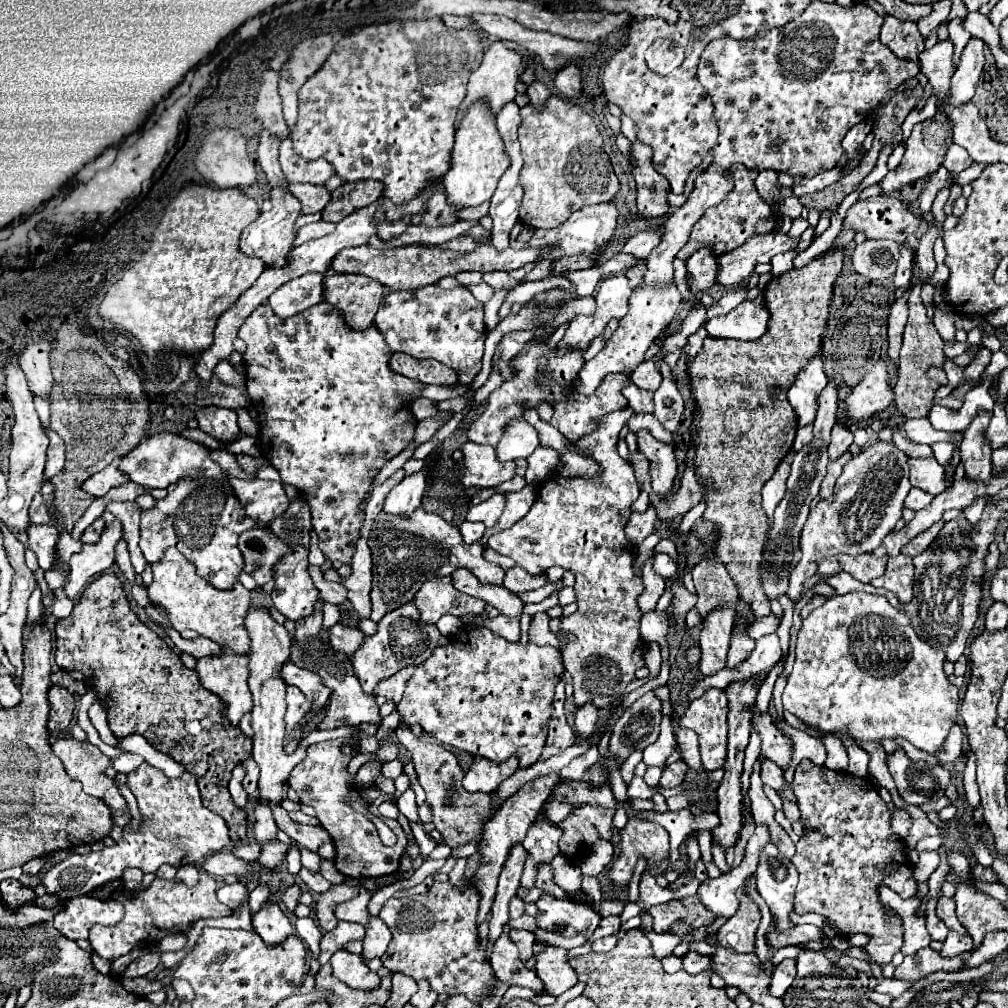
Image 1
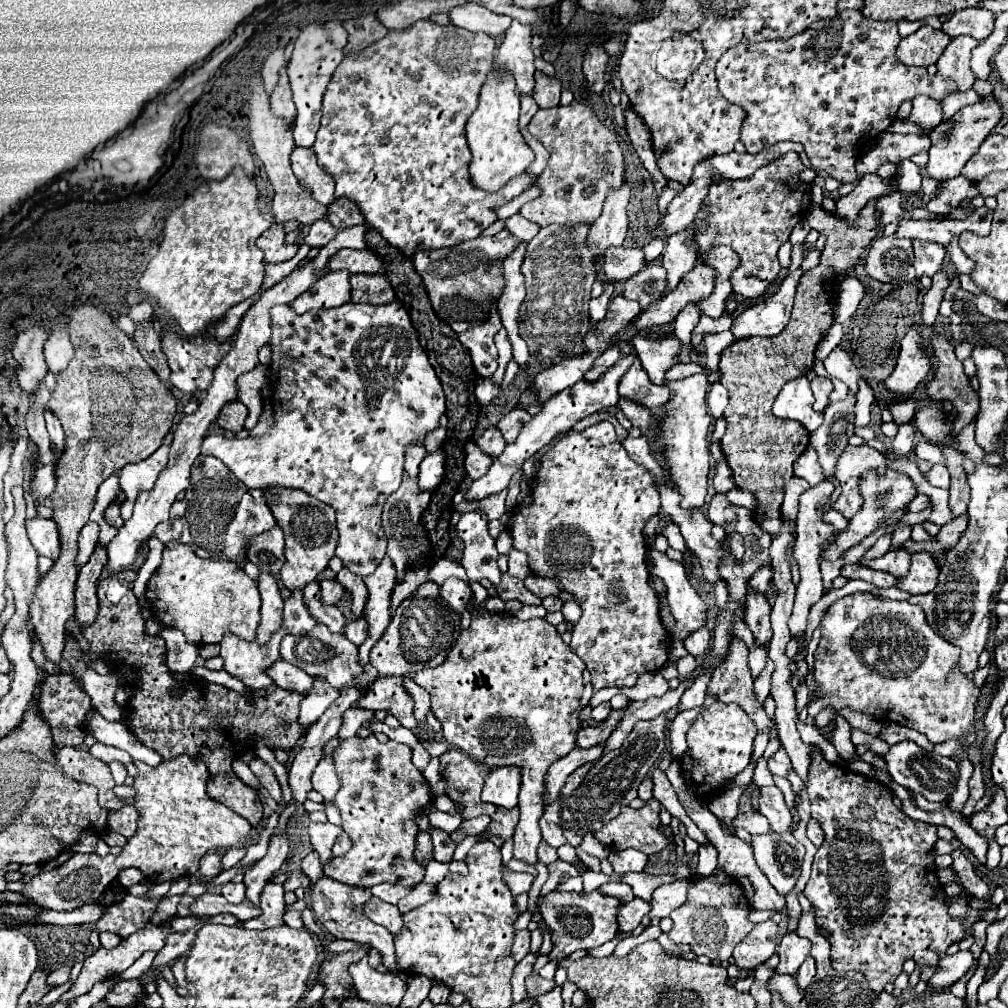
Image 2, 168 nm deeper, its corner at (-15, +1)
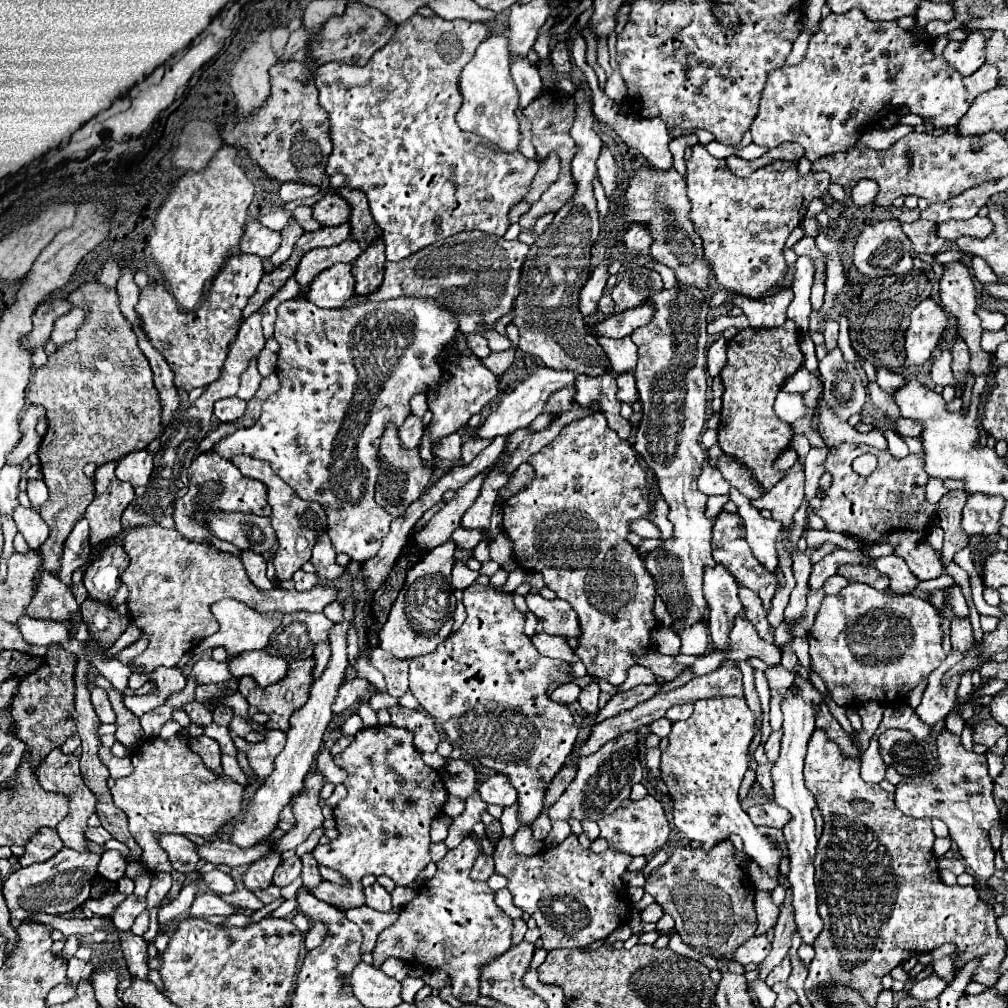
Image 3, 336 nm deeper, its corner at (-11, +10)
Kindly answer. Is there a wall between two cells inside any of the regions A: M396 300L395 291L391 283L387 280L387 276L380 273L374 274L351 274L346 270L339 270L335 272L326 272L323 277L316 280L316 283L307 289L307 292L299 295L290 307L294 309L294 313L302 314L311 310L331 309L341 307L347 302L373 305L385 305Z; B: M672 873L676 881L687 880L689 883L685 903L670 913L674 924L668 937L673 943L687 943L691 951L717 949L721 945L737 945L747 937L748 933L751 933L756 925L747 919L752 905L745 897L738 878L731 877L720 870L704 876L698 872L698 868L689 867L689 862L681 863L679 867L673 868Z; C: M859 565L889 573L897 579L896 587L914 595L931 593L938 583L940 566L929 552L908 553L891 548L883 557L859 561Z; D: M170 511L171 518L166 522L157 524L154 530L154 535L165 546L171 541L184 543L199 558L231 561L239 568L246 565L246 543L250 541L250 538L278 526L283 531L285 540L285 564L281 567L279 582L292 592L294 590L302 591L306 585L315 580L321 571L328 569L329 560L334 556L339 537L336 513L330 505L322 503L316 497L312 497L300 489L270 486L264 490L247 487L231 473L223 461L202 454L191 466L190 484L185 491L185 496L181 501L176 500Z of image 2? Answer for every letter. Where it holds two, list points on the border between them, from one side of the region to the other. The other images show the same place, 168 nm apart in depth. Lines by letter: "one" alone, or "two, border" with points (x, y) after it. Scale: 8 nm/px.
A: two, border (351, 274), (349, 283), (352, 301)
B: one
C: two, border (911, 554), (908, 572), (897, 580)
D: two, border (264, 490), (266, 504), (277, 525)

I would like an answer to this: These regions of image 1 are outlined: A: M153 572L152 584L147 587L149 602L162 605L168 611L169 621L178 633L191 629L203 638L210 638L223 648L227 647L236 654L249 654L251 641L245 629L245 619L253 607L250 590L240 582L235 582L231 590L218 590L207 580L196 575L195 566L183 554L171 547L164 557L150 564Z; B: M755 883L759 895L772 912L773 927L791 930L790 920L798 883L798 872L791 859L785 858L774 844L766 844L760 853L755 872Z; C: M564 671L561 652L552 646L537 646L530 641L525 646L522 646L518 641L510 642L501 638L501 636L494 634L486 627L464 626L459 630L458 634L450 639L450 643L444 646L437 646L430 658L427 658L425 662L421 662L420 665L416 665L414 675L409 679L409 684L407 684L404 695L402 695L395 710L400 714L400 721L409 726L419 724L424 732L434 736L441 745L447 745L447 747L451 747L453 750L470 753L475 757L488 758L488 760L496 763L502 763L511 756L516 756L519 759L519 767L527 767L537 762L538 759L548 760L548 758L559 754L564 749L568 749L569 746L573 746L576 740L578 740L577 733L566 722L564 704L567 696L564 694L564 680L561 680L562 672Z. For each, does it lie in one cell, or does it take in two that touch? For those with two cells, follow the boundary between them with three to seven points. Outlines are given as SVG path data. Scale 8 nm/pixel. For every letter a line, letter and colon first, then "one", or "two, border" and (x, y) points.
A: one
B: one
C: two, border (560, 679), (554, 687), (552, 711), (539, 759)

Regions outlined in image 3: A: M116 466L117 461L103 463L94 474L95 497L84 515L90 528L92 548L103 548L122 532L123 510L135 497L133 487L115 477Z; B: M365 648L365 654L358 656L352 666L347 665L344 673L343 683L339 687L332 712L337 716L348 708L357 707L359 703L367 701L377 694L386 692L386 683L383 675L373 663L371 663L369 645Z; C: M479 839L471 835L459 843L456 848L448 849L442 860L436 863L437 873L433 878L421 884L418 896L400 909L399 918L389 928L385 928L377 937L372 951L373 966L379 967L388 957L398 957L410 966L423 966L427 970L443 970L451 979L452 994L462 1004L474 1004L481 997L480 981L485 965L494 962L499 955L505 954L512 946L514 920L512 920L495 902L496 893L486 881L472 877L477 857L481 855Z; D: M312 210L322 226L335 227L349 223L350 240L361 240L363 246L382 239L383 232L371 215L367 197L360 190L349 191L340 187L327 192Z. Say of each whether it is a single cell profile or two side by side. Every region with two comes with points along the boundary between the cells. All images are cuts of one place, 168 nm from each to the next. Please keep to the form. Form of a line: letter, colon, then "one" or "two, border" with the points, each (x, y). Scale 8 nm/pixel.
A: one
B: two, border (343, 683), (348, 679), (361, 677), (370, 682), (378, 691)
C: one
D: two, border (335, 191), (350, 206), (348, 222)

